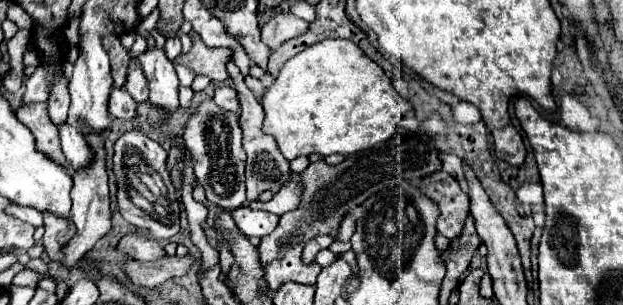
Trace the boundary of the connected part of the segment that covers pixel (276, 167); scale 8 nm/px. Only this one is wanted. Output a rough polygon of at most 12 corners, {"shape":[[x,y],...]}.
{"shape":[[234,60],[228,74],[240,96],[248,200],[276,192],[288,160],[262,132],[262,106]]}

